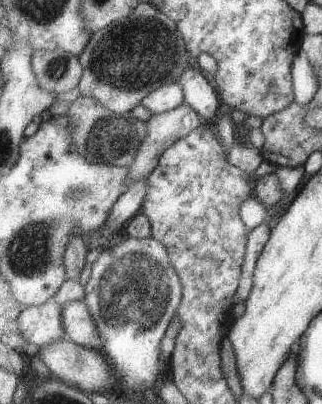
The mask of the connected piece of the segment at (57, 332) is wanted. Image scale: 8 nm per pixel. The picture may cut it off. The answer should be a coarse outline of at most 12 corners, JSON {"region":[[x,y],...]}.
{"region":[[30,305],[20,319],[30,343],[43,348],[70,338],[65,306]]}

